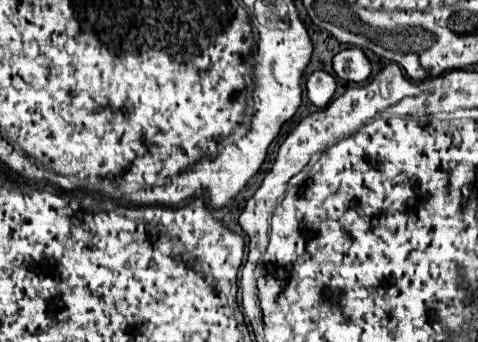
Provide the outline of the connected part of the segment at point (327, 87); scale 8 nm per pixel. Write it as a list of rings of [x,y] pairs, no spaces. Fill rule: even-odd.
[[[323,70],[307,78],[307,98],[315,108],[325,108],[335,94],[335,78]]]

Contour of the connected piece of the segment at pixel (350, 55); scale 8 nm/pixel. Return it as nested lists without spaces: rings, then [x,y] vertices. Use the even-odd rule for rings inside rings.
[[[347,48],[333,56],[335,76],[347,82],[365,82],[371,74],[371,64],[359,48]]]

